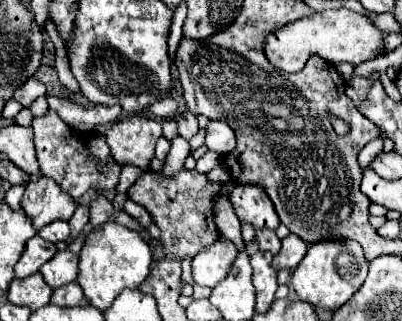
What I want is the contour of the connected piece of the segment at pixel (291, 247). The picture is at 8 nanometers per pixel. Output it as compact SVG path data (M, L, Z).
M289 234L287 238L283 238L283 246L281 246L281 252L273 258L271 266L275 270L293 270L305 256L307 252L307 244L297 236L297 234Z

